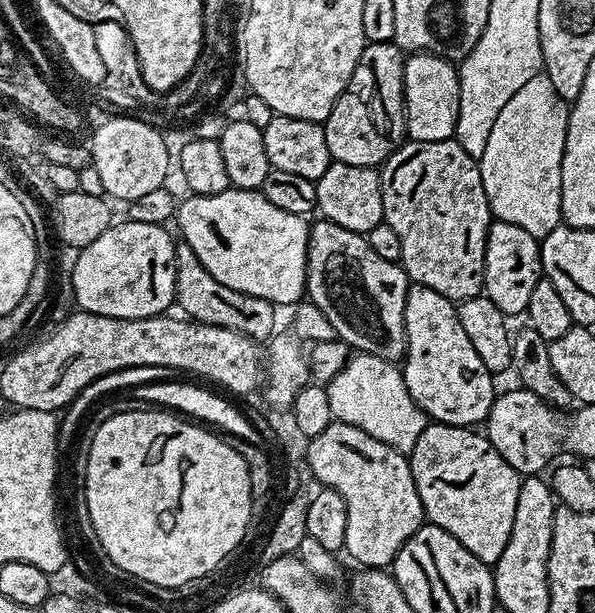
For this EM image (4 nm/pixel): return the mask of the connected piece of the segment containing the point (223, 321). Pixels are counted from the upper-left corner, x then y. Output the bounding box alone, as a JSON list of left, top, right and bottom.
[175,240,278,340]

